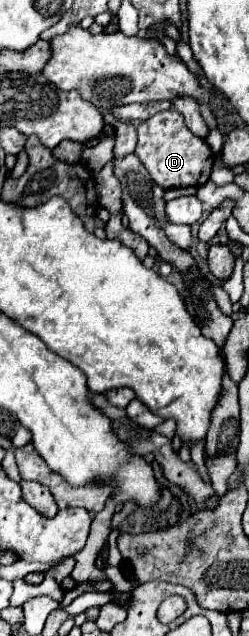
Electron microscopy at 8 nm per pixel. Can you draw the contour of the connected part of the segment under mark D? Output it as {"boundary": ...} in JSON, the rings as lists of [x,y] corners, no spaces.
{"boundary":[[[175,109],[169,111],[161,111],[157,115],[153,115],[151,119],[139,123],[137,127],[137,149],[135,155],[141,159],[141,163],[147,167],[147,171],[151,173],[151,179],[163,187],[163,189],[171,189],[171,187],[201,187],[203,183],[209,181],[211,175],[211,167],[213,167],[213,151],[207,145],[205,139],[193,135],[185,123],[183,123],[183,115],[177,113]]]}

